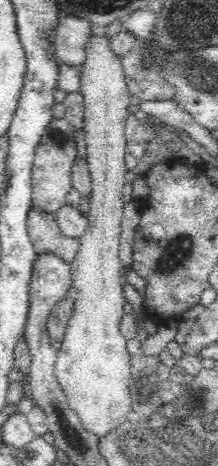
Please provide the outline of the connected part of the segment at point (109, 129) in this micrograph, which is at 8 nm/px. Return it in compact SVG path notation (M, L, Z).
M100 28L94 30L94 34L89 41L86 50L86 62L82 64L83 71L80 74L82 86L81 94L84 95L86 106L85 132L88 156L87 165L92 179L92 194L89 198L89 217L87 218L87 229L79 239L79 250L74 260L70 263L72 286L76 289L73 296L75 302L73 314L66 328L66 336L62 340L62 345L58 353L56 362L56 379L58 384L64 389L68 405L81 420L83 427L94 434L99 440L107 436L110 431L119 428L126 422L126 414L131 410L131 399L129 398L129 386L131 384L130 359L131 356L126 350L126 337L119 330L119 320L124 312L123 283L121 277L121 262L118 254L120 237L122 232L122 186L124 186L124 176L126 167L124 165L124 153L126 141L124 141L124 123L128 116L130 92L127 89L126 81L121 67L121 57L110 51L110 40L104 37Z

